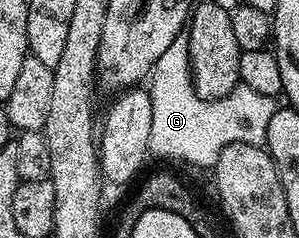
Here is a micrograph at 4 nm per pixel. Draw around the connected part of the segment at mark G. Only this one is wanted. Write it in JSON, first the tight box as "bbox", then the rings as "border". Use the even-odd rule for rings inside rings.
{"bbox":[149,32,277,170],"border":[[[186,32],[179,33],[173,43],[157,59],[149,74],[149,92],[153,99],[153,132],[149,134],[151,153],[200,165],[210,170],[217,163],[221,151],[233,143],[263,145],[267,140],[269,119],[277,108],[276,98],[249,91],[243,84],[236,85],[229,95],[216,101],[206,101],[195,94],[191,82],[191,64]]]}

